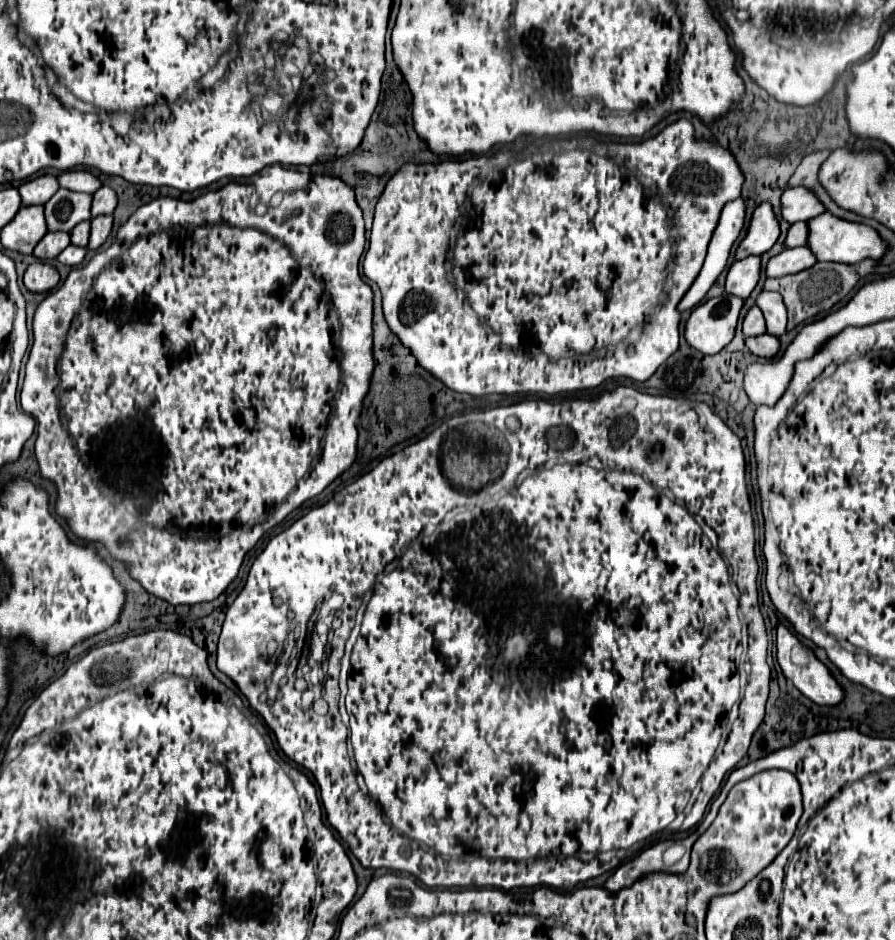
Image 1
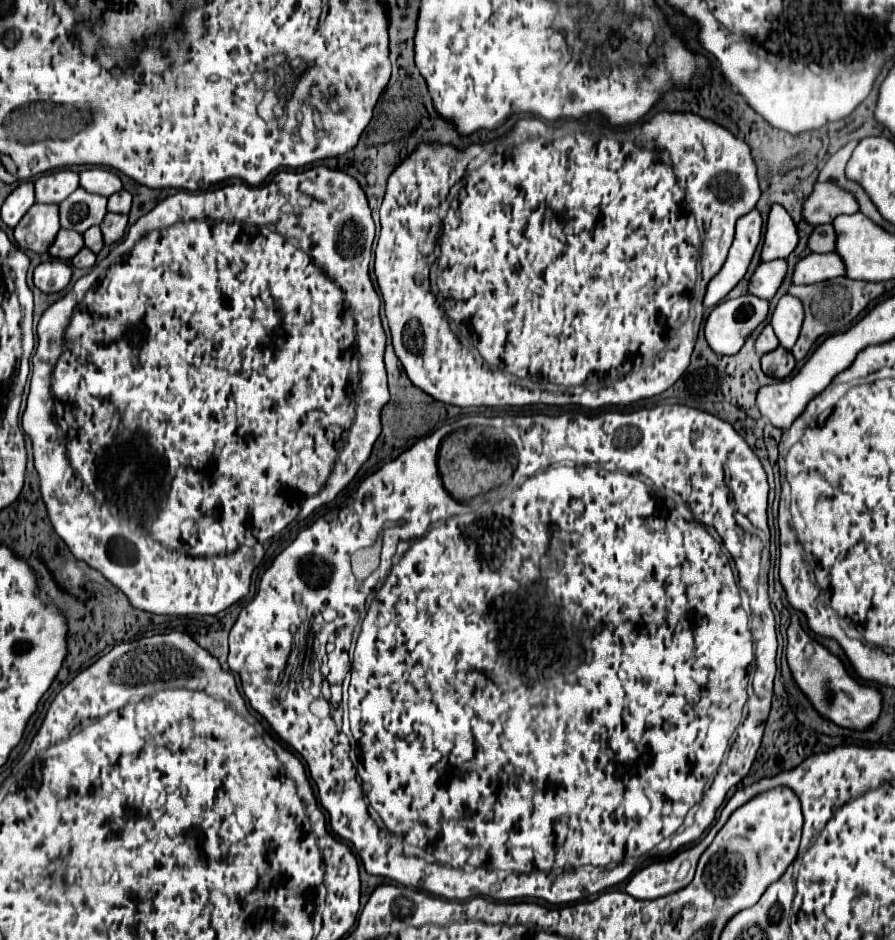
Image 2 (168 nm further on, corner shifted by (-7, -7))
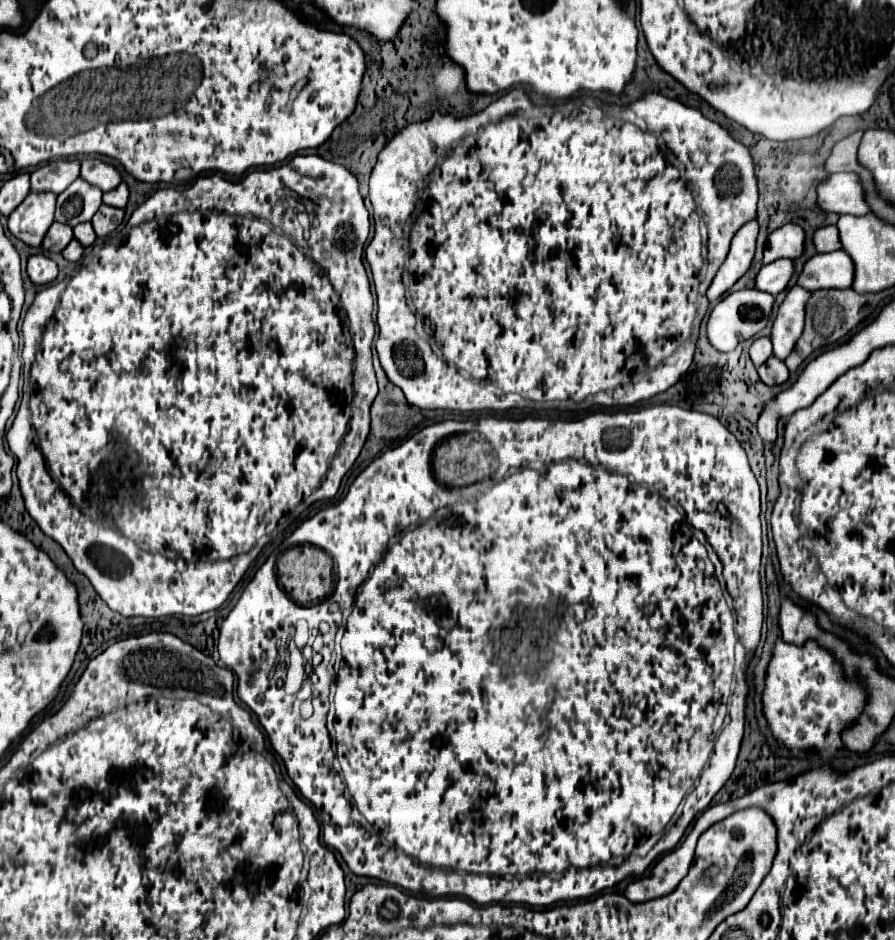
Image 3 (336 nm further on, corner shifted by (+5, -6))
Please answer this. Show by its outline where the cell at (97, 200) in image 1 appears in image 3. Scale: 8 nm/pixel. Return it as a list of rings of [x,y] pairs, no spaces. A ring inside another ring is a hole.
[[[119,184],[115,190],[103,192],[103,204],[109,204],[109,206],[113,206],[113,208],[125,208],[127,198],[129,198],[127,184]]]

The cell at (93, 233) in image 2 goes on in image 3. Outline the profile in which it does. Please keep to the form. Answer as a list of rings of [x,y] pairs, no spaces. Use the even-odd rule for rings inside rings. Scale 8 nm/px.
[[[91,222],[79,224],[77,228],[73,228],[73,232],[75,232],[75,238],[81,242],[81,246],[91,246],[95,242],[95,232],[93,232]]]

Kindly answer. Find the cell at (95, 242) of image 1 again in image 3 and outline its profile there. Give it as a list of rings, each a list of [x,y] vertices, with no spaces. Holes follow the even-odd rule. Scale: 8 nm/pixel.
[[[101,206],[97,210],[97,214],[93,216],[93,228],[95,228],[95,234],[101,238],[101,236],[107,236],[111,234],[121,222],[123,222],[123,216],[125,216],[125,210],[121,208],[111,208],[111,206]]]

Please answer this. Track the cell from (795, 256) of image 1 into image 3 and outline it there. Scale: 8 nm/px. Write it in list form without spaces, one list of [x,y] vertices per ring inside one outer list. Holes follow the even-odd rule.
[[[843,252],[815,254],[803,264],[803,270],[797,278],[797,284],[805,290],[819,288],[849,288],[853,282],[853,262]]]

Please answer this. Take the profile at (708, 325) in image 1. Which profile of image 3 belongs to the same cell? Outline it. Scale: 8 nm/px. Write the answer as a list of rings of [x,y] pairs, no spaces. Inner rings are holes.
[[[739,290],[739,292],[731,292],[727,294],[709,314],[707,320],[707,338],[711,342],[713,348],[721,350],[721,352],[729,352],[733,350],[741,340],[747,340],[751,336],[755,336],[759,330],[765,328],[767,316],[771,314],[771,306],[773,306],[773,296],[761,290]]]

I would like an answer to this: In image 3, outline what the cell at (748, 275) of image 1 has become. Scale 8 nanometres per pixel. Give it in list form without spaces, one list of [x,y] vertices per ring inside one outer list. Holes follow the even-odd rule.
[[[781,258],[777,262],[765,264],[759,270],[757,278],[755,278],[755,288],[761,290],[761,292],[769,292],[769,294],[775,296],[775,294],[779,294],[787,286],[791,274],[793,274],[793,262],[791,260]]]

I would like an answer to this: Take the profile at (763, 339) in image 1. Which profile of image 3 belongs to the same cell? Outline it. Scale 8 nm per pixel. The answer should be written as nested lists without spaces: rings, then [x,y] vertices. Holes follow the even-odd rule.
[[[771,356],[769,362],[765,362],[765,366],[759,366],[759,378],[767,384],[767,386],[773,386],[773,384],[783,384],[787,378],[789,378],[789,370],[787,366],[783,364],[783,360]]]

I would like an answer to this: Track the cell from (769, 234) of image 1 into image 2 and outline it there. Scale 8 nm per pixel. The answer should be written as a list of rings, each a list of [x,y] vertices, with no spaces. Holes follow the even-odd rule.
[[[773,205],[767,221],[761,259],[763,261],[787,259],[791,251],[797,247],[797,243],[799,243],[797,225],[781,205]]]

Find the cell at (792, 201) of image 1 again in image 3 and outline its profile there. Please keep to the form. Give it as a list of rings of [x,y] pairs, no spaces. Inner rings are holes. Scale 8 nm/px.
[[[833,174],[817,186],[817,206],[823,212],[863,216],[869,212],[855,174]]]

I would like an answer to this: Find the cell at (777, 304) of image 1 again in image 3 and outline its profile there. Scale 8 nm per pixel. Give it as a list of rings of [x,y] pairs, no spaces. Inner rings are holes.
[[[793,286],[777,310],[777,316],[771,328],[771,342],[773,342],[773,354],[779,360],[787,358],[787,354],[793,350],[797,338],[803,332],[807,298],[809,298],[809,292],[805,288]]]

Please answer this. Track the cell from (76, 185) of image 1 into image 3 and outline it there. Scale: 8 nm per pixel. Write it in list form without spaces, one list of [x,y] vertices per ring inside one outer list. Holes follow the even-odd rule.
[[[83,160],[81,178],[85,182],[89,182],[91,186],[99,186],[99,190],[103,190],[103,192],[113,190],[121,182],[119,172],[111,164],[105,164],[101,160]]]

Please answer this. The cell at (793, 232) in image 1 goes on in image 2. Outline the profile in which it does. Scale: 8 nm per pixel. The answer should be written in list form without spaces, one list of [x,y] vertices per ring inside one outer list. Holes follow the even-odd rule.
[[[831,223],[819,225],[809,237],[809,249],[813,253],[829,253],[829,251],[835,251],[835,241],[837,241],[837,235],[833,225]]]

